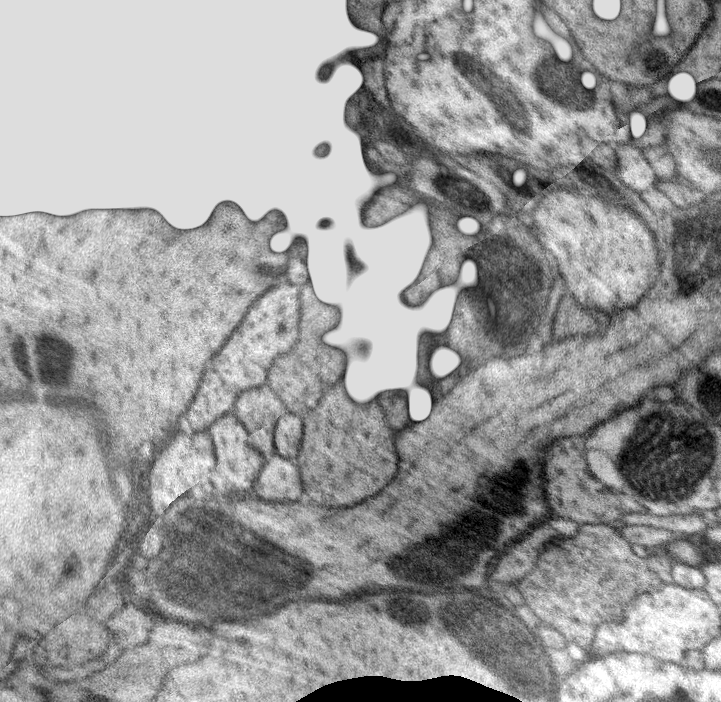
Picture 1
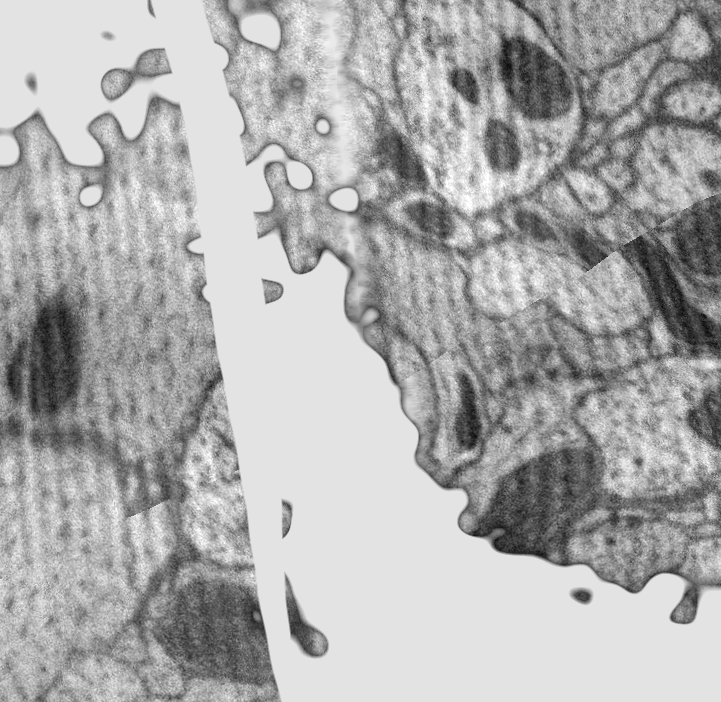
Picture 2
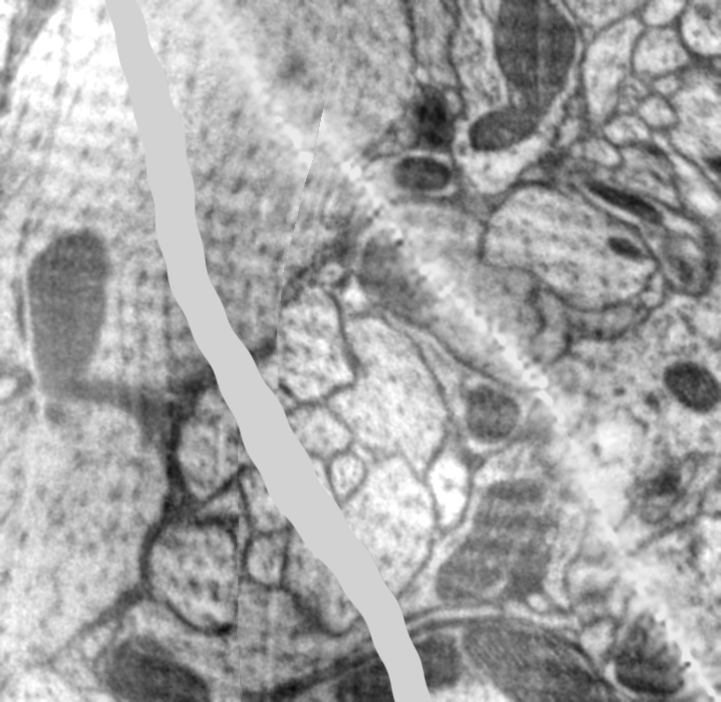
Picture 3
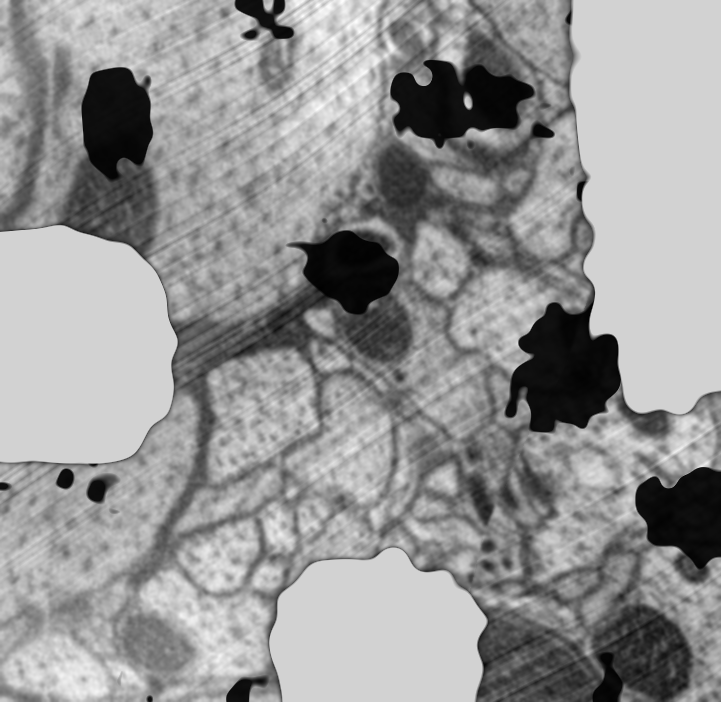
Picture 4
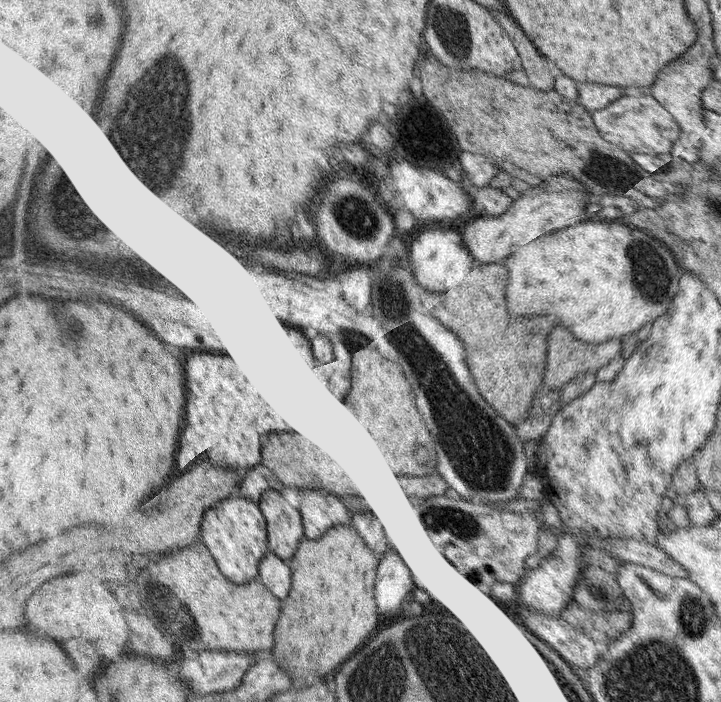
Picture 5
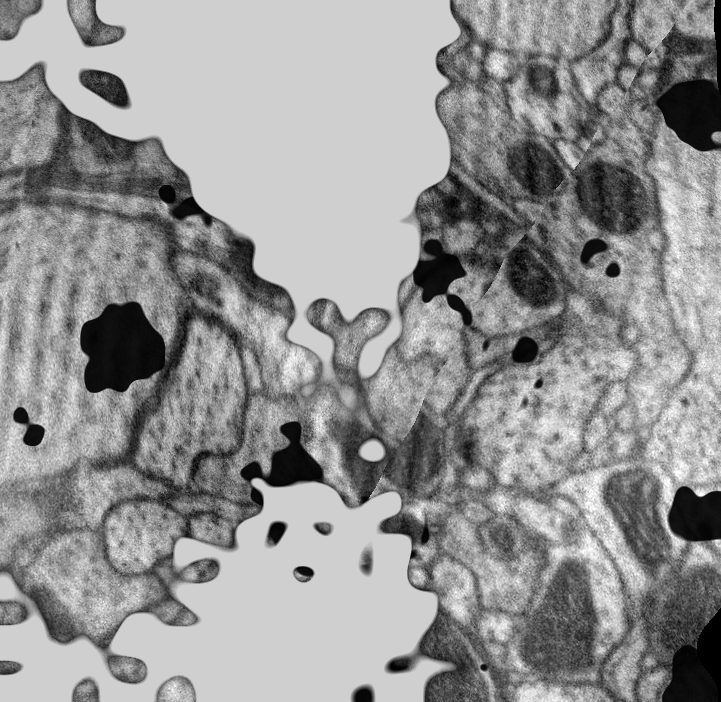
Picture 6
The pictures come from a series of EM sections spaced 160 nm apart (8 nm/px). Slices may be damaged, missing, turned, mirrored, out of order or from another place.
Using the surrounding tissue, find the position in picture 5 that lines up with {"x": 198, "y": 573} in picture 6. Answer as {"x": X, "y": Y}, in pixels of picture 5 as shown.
{"x": 285, "y": 587}

